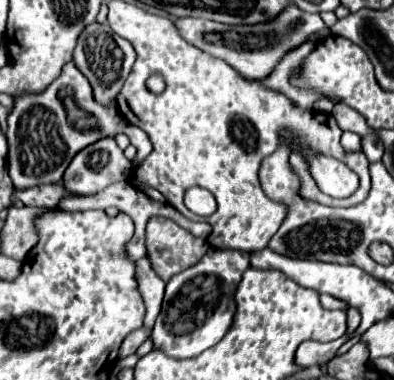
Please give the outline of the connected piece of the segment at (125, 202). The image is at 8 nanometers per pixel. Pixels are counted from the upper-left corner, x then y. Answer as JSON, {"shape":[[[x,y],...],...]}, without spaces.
{"shape":[[[119,181],[119,183],[110,185],[103,191],[94,195],[65,197],[59,204],[60,209],[71,212],[81,212],[91,209],[105,210],[109,207],[116,207],[119,212],[127,213],[127,215],[133,219],[133,223],[135,223],[133,239],[131,239],[129,245],[127,245],[127,253],[129,253],[129,257],[131,257],[133,261],[137,261],[137,259],[141,259],[141,257],[145,255],[145,225],[147,225],[147,221],[149,221],[151,217],[167,217],[167,219],[173,219],[179,227],[185,227],[191,235],[201,237],[201,239],[207,239],[209,233],[211,233],[211,225],[209,225],[209,223],[195,223],[195,221],[189,221],[187,217],[183,217],[181,213],[177,213],[177,209],[169,207],[167,203],[157,203],[157,201],[149,199],[147,195],[141,195],[139,191],[135,191],[135,189],[129,185],[129,181]]]}

